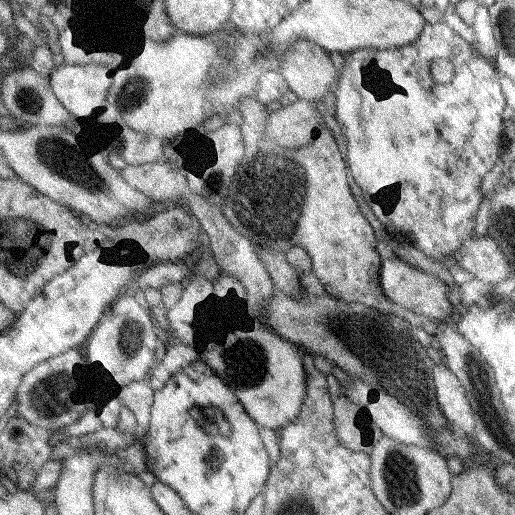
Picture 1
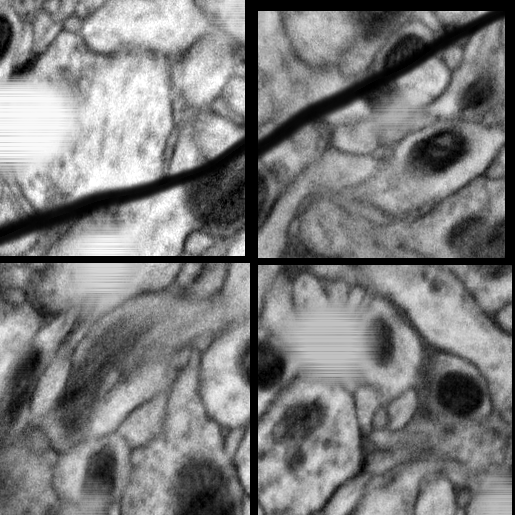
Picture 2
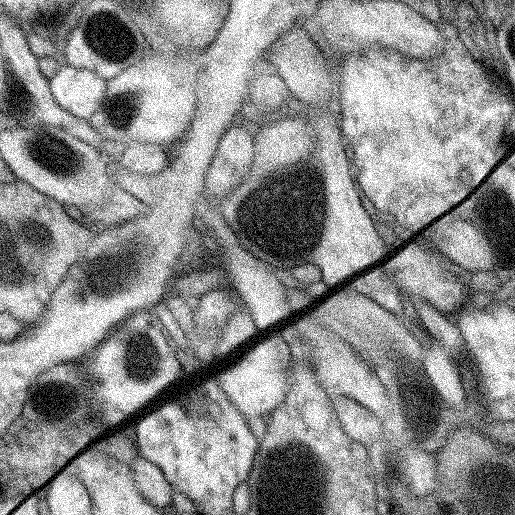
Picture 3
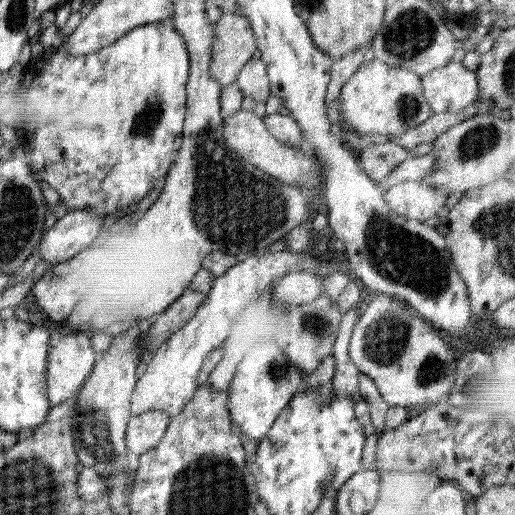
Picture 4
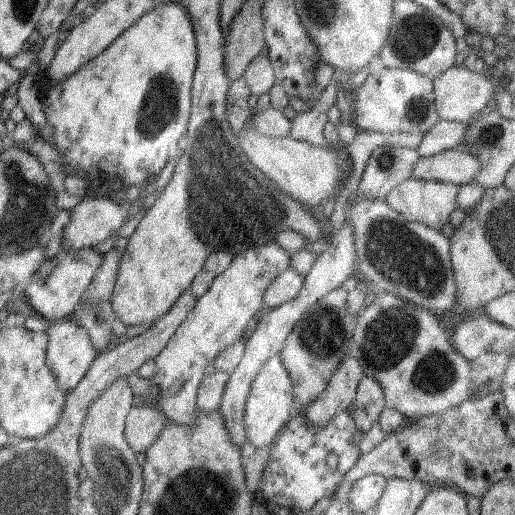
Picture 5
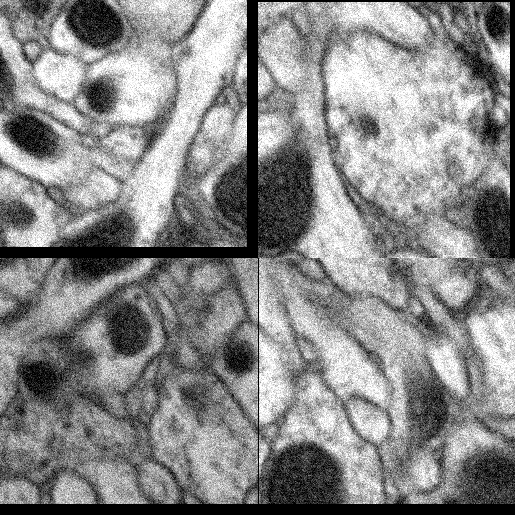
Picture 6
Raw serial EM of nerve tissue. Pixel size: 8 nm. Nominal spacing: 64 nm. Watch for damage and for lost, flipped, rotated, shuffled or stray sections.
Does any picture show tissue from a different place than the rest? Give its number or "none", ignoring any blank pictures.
none

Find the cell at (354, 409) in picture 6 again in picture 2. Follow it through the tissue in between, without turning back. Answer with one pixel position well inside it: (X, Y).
(142, 425)

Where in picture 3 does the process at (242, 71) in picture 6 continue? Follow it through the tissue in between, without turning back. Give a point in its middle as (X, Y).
(268, 93)

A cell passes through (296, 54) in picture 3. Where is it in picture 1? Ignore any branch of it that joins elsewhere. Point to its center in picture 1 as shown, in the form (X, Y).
(309, 70)

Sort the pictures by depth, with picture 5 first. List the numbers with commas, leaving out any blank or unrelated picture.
5, 4, 6, 3, 2, 1

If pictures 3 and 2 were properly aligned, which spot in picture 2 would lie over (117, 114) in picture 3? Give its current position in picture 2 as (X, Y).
(383, 99)

